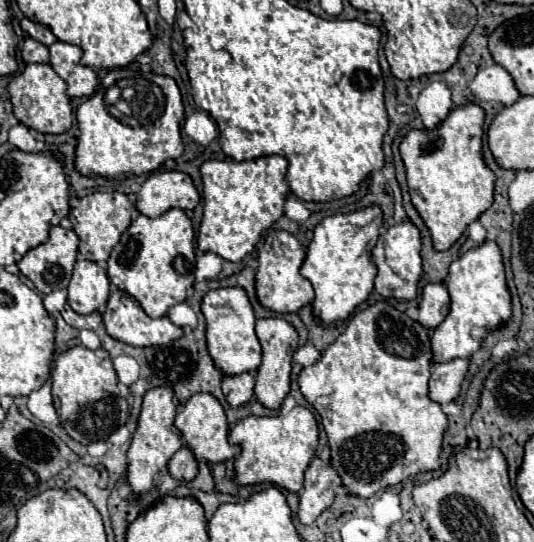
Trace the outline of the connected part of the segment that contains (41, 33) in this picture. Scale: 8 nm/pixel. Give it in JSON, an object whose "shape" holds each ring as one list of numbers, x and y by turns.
{"shape":[[23,18,23,20,21,20,21,28,23,28,31,38,35,38,37,42,41,42,41,44,45,44,45,46,51,46,51,44,57,40,55,34,53,34,47,26,37,24,37,22,31,22,29,18]]}

